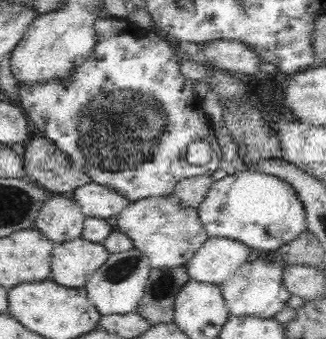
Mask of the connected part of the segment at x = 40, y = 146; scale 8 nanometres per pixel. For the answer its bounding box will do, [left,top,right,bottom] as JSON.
[23,134,92,195]

